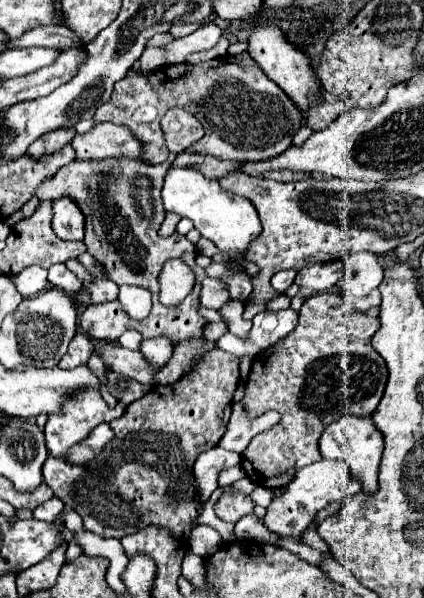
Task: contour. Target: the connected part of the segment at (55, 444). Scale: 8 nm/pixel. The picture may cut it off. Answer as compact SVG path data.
M88 388L88 392L76 392L76 396L68 396L68 400L64 400L64 408L60 408L58 414L48 416L48 422L44 426L46 448L50 450L50 454L54 458L62 458L62 454L66 454L66 450L70 446L84 440L92 428L96 428L102 422L114 420L116 416L122 416L124 410L126 410L124 404L118 404L116 408L108 408L106 402L102 400L100 392L92 392L92 388Z

